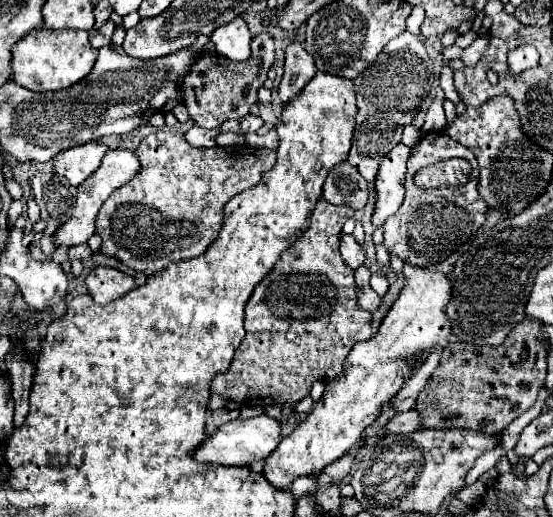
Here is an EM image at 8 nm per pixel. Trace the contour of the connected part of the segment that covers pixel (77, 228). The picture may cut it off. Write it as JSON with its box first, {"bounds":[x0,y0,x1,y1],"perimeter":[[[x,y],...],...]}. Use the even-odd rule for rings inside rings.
{"bounds":[53,149,141,247],"perimeter":[[[113,149],[105,155],[101,167],[85,181],[79,185],[79,193],[77,193],[77,207],[75,207],[75,213],[73,217],[63,223],[59,229],[57,229],[57,235],[53,237],[55,239],[55,245],[63,245],[63,247],[73,247],[73,245],[79,245],[79,243],[87,243],[89,237],[95,233],[95,217],[97,217],[97,211],[101,209],[101,205],[105,203],[105,199],[119,187],[123,187],[125,183],[129,183],[141,169],[141,163],[139,163],[139,157],[135,155],[135,151],[129,151],[129,149]]]}

